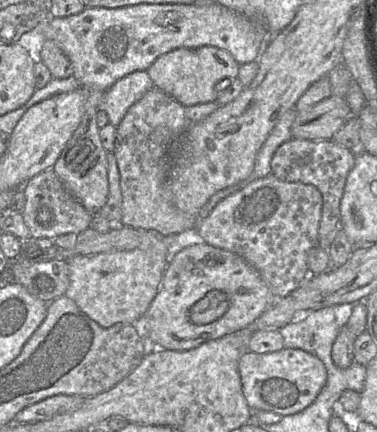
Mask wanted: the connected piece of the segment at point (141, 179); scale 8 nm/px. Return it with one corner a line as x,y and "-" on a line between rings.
154,87
129,108
116,127
112,153
120,174
122,225
154,230
161,236
175,235
197,225
198,216
181,211
172,202
168,186
170,170
175,167
175,152
190,125
184,106

